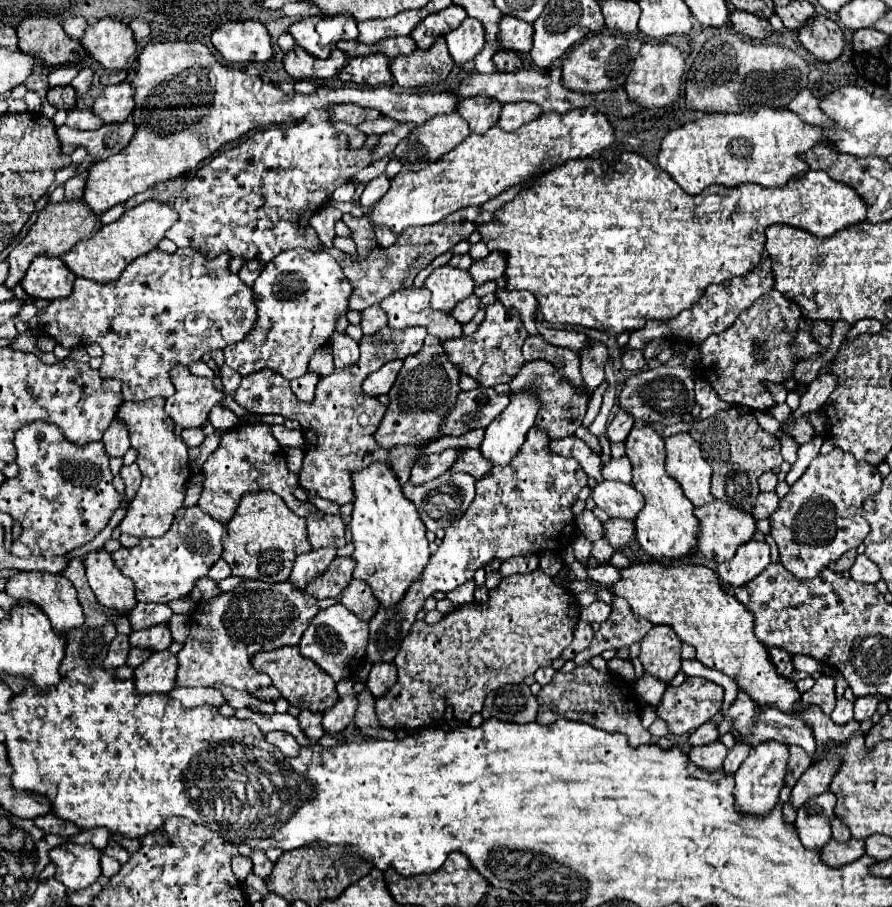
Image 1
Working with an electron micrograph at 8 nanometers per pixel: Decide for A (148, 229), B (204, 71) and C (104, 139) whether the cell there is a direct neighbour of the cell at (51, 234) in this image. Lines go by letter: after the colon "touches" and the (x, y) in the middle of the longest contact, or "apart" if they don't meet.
A: touches (82, 240)
B: touches (90, 209)
C: apart

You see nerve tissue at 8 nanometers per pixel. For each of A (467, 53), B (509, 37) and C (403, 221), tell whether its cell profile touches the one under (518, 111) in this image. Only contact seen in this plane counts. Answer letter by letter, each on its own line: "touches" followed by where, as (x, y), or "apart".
A: apart
B: apart
C: touches (520, 127)

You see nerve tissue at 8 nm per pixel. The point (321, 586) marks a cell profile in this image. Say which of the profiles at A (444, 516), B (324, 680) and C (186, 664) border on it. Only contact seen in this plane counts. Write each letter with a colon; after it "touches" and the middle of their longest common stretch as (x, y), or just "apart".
A: apart
B: apart
C: touches (311, 595)

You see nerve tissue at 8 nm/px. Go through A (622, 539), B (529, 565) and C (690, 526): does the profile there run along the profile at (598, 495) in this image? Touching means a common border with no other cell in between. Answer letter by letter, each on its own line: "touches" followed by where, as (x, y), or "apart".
A: touches (621, 518)
B: apart
C: touches (641, 497)

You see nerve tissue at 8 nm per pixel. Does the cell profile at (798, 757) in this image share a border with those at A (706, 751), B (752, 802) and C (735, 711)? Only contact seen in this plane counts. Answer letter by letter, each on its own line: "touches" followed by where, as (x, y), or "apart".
A: apart
B: touches (786, 765)
C: touches (802, 748)

